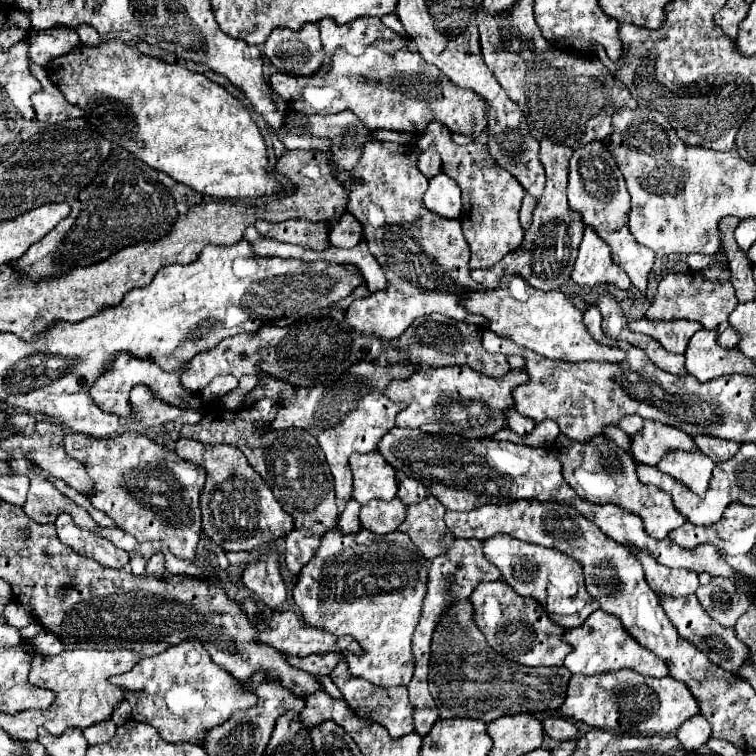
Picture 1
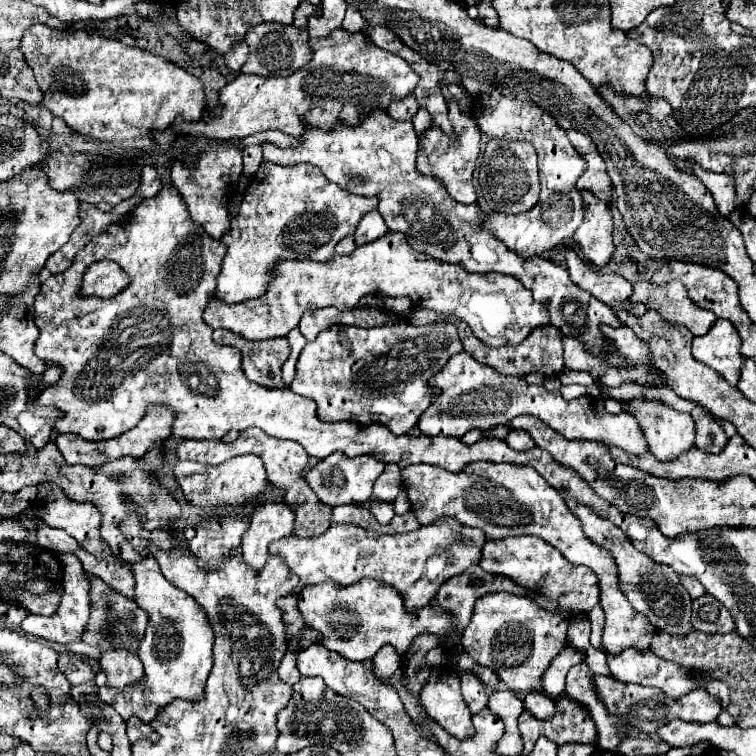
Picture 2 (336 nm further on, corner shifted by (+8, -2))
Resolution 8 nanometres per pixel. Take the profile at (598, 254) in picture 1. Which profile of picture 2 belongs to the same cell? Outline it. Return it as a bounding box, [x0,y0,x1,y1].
[573,191,615,267]

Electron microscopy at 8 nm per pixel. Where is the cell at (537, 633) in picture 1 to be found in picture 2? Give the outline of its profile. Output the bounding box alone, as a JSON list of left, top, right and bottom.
[461,593,569,691]

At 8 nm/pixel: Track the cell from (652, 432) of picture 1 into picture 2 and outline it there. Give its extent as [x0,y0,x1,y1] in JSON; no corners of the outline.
[419,353,649,455]

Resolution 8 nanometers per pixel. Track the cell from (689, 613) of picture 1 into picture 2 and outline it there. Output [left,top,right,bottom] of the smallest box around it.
[565,499,693,637]

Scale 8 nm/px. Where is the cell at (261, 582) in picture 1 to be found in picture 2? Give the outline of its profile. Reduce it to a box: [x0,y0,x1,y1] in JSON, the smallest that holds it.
[241,489,295,571]

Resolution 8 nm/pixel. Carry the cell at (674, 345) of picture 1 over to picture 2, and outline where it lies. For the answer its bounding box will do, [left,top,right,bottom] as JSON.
[631,281,717,335]

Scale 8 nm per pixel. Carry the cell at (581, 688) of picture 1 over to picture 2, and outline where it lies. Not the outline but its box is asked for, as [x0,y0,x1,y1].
[593,675,721,733]

